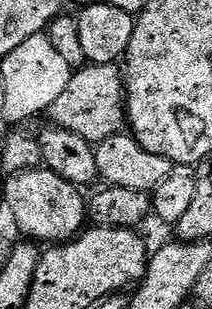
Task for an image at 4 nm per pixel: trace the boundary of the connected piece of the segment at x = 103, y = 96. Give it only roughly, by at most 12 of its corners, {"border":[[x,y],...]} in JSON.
{"border":[[90,63],[47,110],[94,145],[127,121],[122,70]]}

